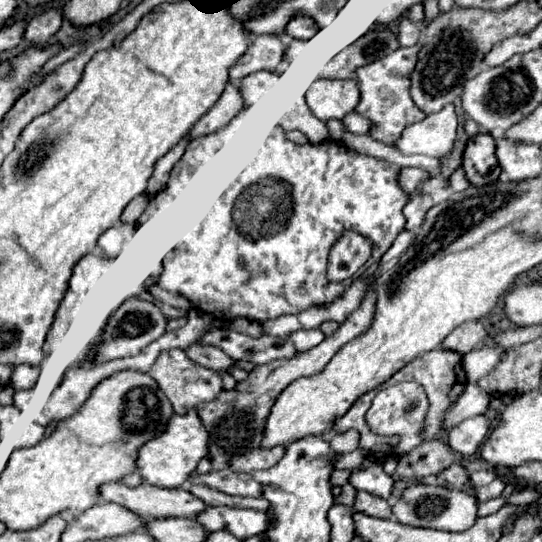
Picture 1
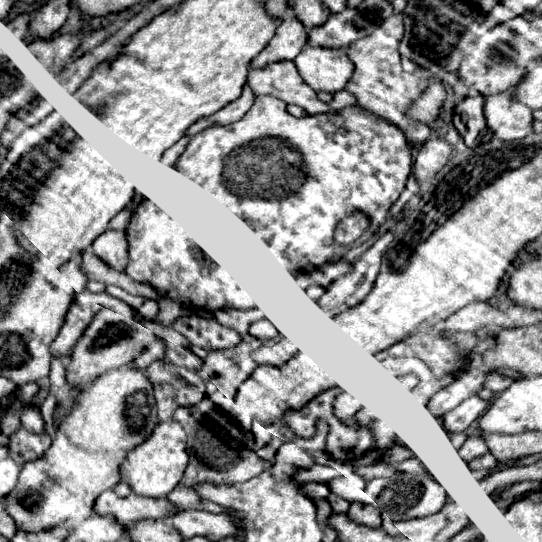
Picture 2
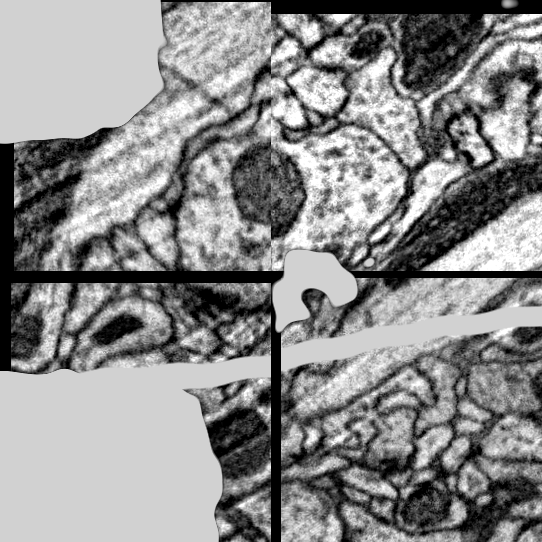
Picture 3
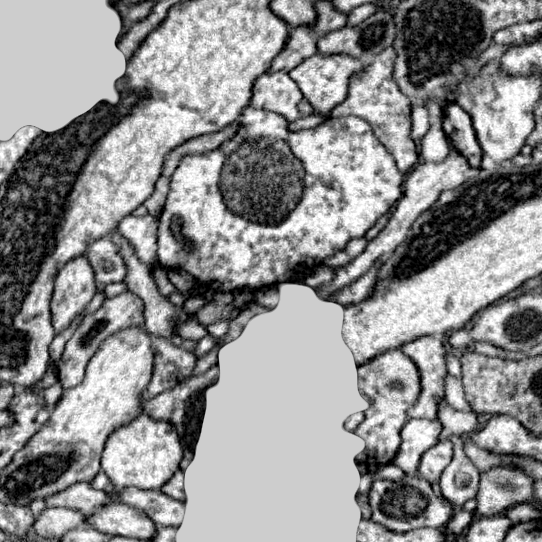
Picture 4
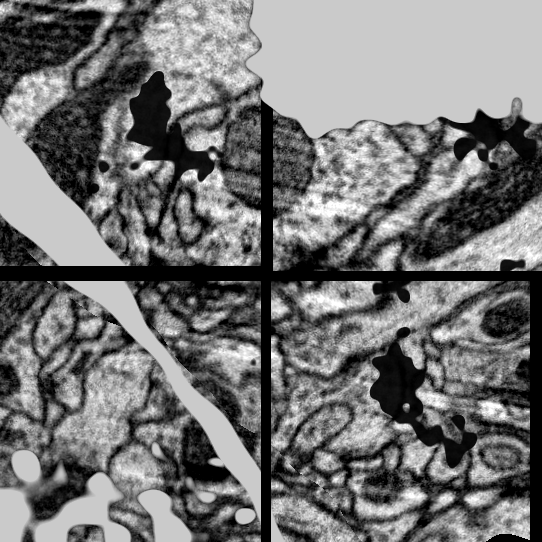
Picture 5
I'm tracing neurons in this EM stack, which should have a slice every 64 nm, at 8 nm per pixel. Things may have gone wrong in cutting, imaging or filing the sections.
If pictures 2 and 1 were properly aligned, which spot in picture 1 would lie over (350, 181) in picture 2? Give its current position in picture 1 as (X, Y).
(345, 212)

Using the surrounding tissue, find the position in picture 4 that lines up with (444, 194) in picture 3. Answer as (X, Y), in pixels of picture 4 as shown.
(438, 198)

